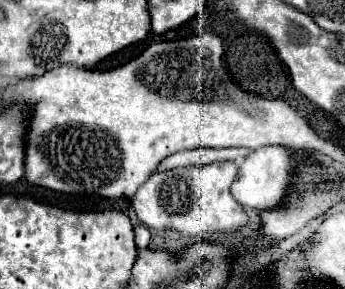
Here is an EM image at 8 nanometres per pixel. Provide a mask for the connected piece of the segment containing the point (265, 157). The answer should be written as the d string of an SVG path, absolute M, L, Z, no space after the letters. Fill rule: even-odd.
M260 147L252 151L238 167L238 175L230 187L234 199L242 207L252 207L252 209L270 209L282 203L288 183L292 179L292 167L296 167L296 161L292 159L290 151L284 147Z

